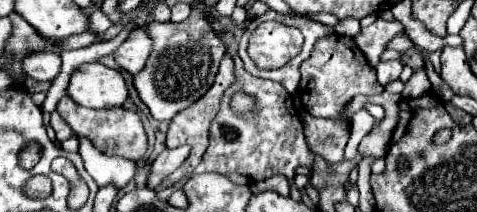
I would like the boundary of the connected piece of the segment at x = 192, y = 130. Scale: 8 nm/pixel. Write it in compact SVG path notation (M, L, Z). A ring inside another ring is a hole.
M226 55L220 63L220 69L218 69L218 75L216 75L216 81L214 85L210 87L210 91L198 99L198 103L194 103L190 109L178 113L172 123L170 123L170 129L168 129L168 141L166 141L166 147L180 147L180 145L190 145L192 151L188 155L188 159L180 165L180 169L174 173L174 175L168 175L164 181L162 181L162 189L174 185L176 181L184 179L184 177L190 177L192 171L196 169L196 165L202 161L202 155L204 155L204 145L208 143L208 127L210 127L210 121L214 119L214 113L218 113L218 105L220 105L220 97L222 93L226 91L226 87L230 87L234 83L234 73L232 73L232 59Z

